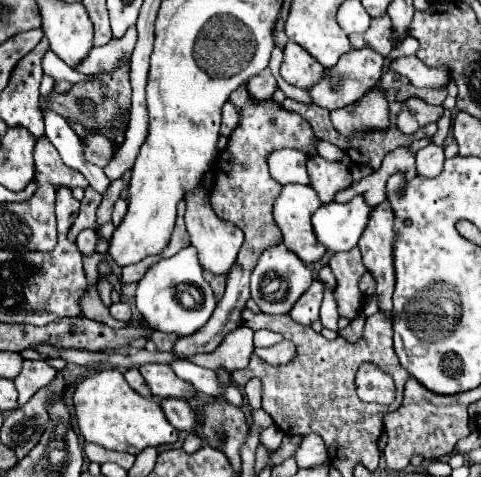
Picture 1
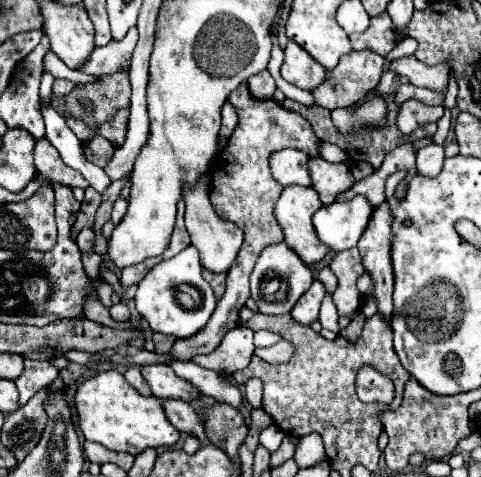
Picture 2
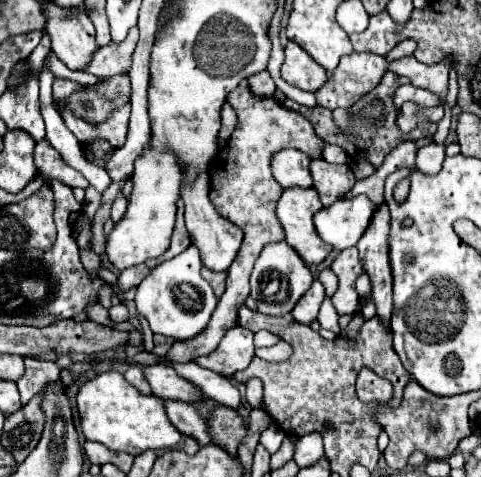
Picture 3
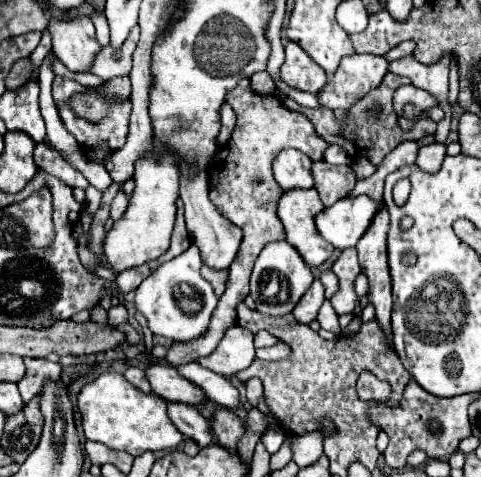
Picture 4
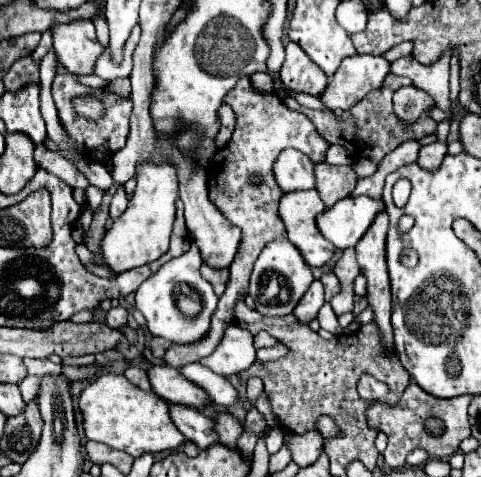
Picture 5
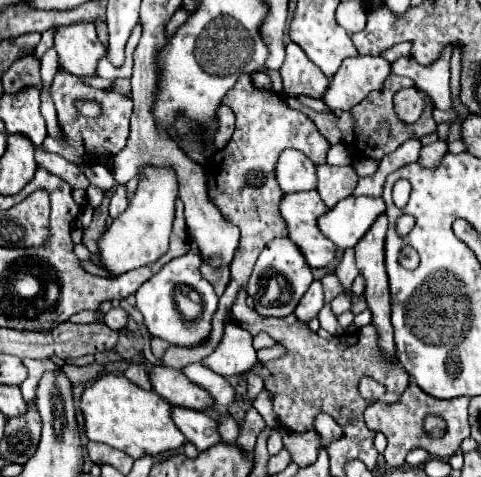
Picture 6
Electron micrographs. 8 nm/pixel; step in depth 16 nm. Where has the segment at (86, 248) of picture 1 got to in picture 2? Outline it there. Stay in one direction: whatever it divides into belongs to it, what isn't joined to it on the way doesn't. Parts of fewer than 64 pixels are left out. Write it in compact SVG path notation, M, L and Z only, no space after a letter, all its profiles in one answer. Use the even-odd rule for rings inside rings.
M84 228L84 230L78 234L76 244L78 244L78 248L80 248L80 250L84 250L84 252L92 252L92 244L94 244L94 232L92 232L90 228Z

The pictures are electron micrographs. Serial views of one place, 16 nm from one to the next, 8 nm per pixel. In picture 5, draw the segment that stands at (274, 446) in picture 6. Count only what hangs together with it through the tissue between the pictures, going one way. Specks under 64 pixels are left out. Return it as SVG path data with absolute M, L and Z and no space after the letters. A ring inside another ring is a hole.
M272 427L265 438L266 447L270 455L277 453L283 445L283 433L281 427Z

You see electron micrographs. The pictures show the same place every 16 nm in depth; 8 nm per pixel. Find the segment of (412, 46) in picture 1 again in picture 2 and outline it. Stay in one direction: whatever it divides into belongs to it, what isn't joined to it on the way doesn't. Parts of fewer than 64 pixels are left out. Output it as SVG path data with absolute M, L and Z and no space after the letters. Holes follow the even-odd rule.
M406 38L406 40L402 40L398 46L394 46L394 50L386 56L386 60L388 62L392 62L392 60L398 60L398 58L402 58L402 56L412 56L414 52L416 52L416 40L410 40L410 38Z

